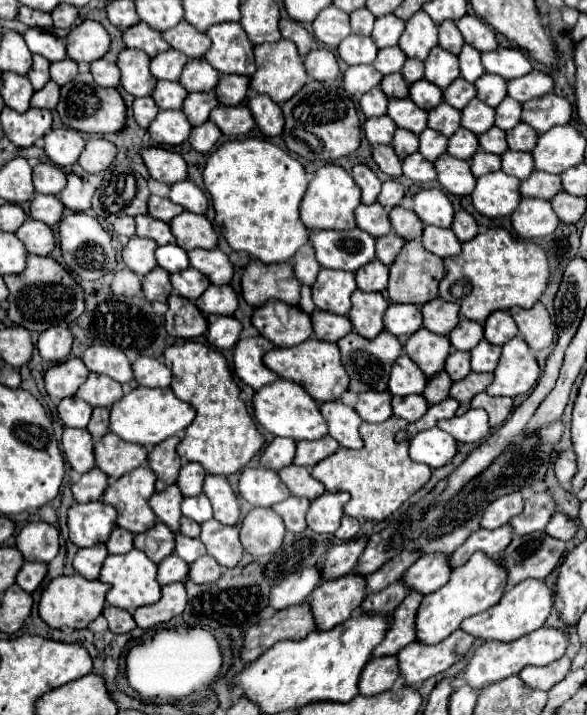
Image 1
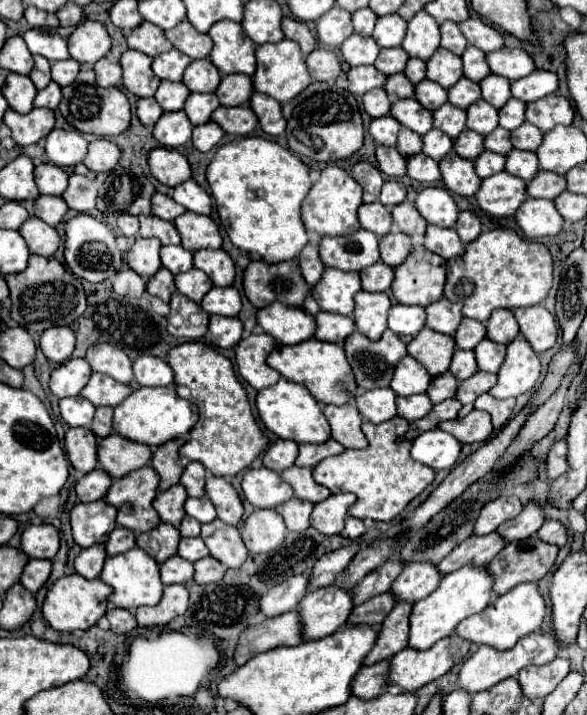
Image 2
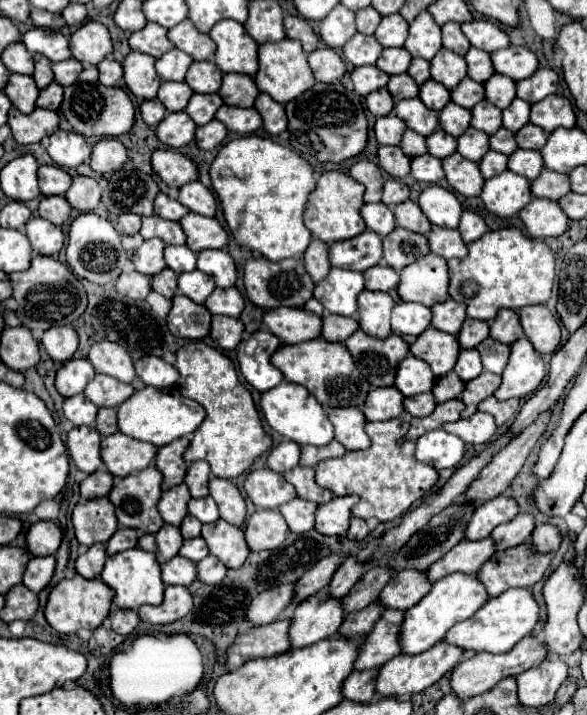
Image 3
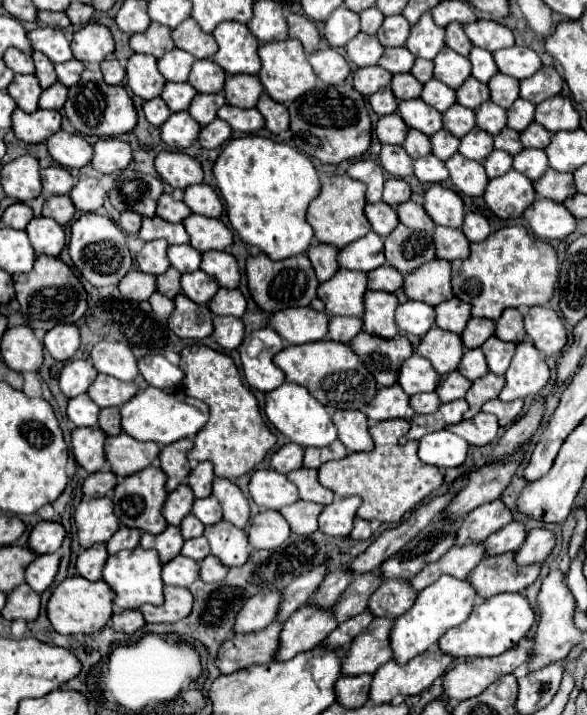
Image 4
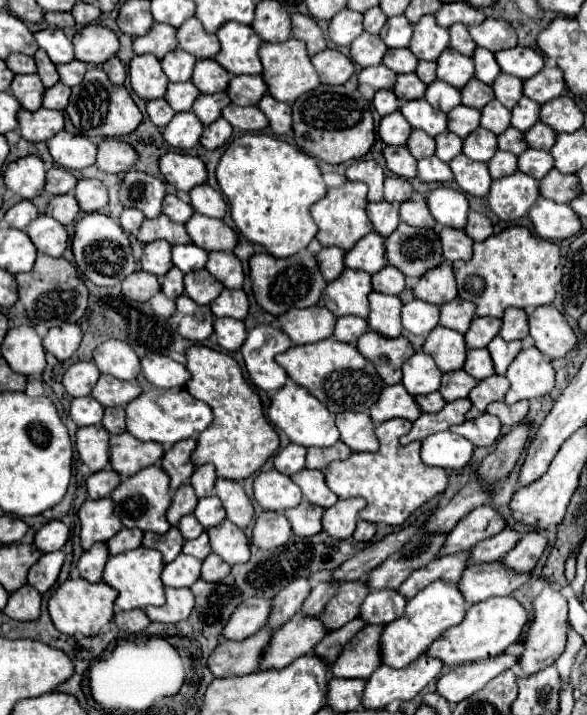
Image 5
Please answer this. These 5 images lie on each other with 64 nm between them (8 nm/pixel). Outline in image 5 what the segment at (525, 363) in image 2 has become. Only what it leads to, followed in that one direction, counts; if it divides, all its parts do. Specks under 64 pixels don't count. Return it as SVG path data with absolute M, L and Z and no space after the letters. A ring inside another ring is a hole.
M536 346L520 350L510 364L506 378L510 380L510 390L504 396L506 404L538 398L554 388L554 368Z

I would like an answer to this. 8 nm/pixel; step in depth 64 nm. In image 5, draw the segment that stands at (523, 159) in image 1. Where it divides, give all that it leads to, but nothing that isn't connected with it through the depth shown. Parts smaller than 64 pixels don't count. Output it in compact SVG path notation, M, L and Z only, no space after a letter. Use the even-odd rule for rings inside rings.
M528 148L524 154L518 156L518 170L542 180L552 170L552 156L546 150L532 150Z

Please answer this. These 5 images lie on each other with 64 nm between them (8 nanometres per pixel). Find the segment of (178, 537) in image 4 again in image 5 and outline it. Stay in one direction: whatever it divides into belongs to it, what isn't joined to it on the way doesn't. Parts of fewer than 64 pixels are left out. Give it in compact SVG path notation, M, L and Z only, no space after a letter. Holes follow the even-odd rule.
M172 526L166 534L150 534L150 532L146 532L144 540L142 540L142 546L162 552L162 560L166 564L172 562L182 552L182 544L184 544L184 538L182 538L182 534L180 534L180 530L176 526Z

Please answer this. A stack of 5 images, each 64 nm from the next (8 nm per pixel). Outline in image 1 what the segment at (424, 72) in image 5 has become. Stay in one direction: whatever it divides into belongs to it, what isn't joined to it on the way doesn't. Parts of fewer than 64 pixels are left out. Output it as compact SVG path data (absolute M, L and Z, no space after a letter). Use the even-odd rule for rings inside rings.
M408 58L408 60L404 62L404 68L402 68L402 76L404 76L404 80L406 80L408 84L412 84L412 82L420 80L420 78L424 76L424 62Z

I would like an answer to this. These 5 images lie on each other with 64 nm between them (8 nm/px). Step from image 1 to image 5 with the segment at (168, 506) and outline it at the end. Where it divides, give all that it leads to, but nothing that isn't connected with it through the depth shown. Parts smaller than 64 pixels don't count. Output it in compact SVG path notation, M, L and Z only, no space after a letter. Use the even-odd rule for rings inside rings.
M188 482L182 484L182 486L176 490L176 494L174 494L174 498L172 498L172 504L170 504L168 512L166 512L168 522L170 522L172 526L176 526L182 516L194 512L196 504L198 504L198 498L196 498L196 494L194 494L194 488L192 488Z

